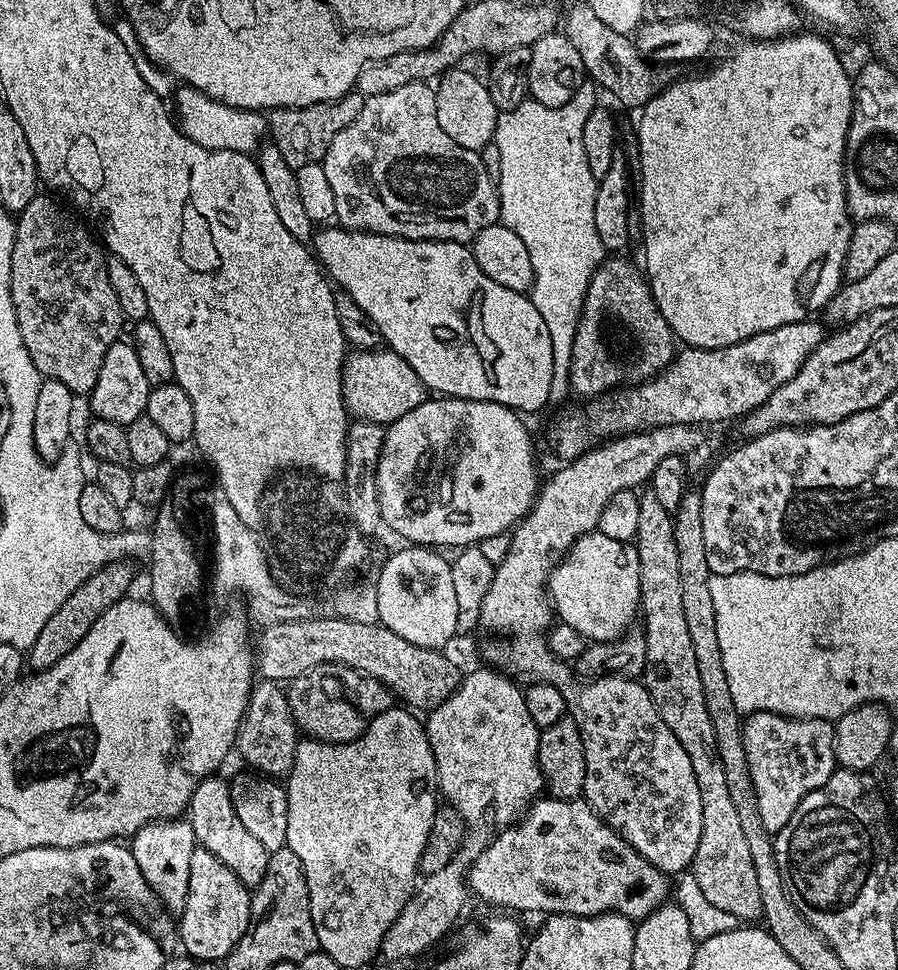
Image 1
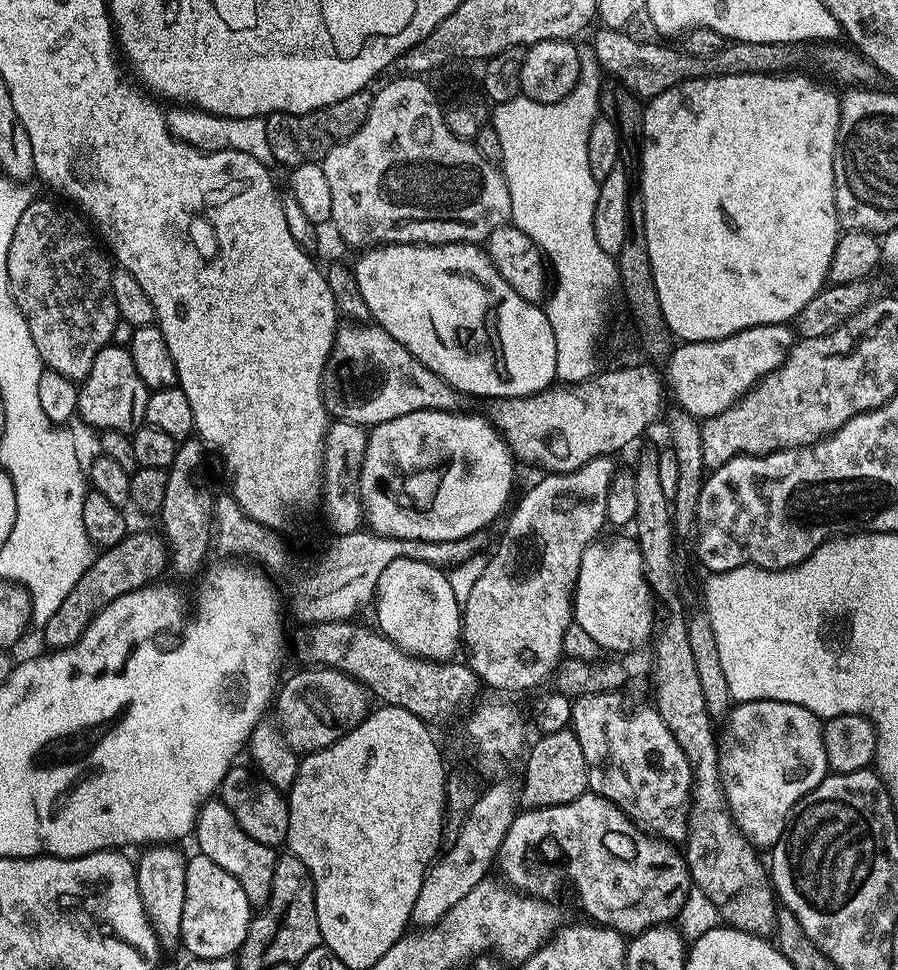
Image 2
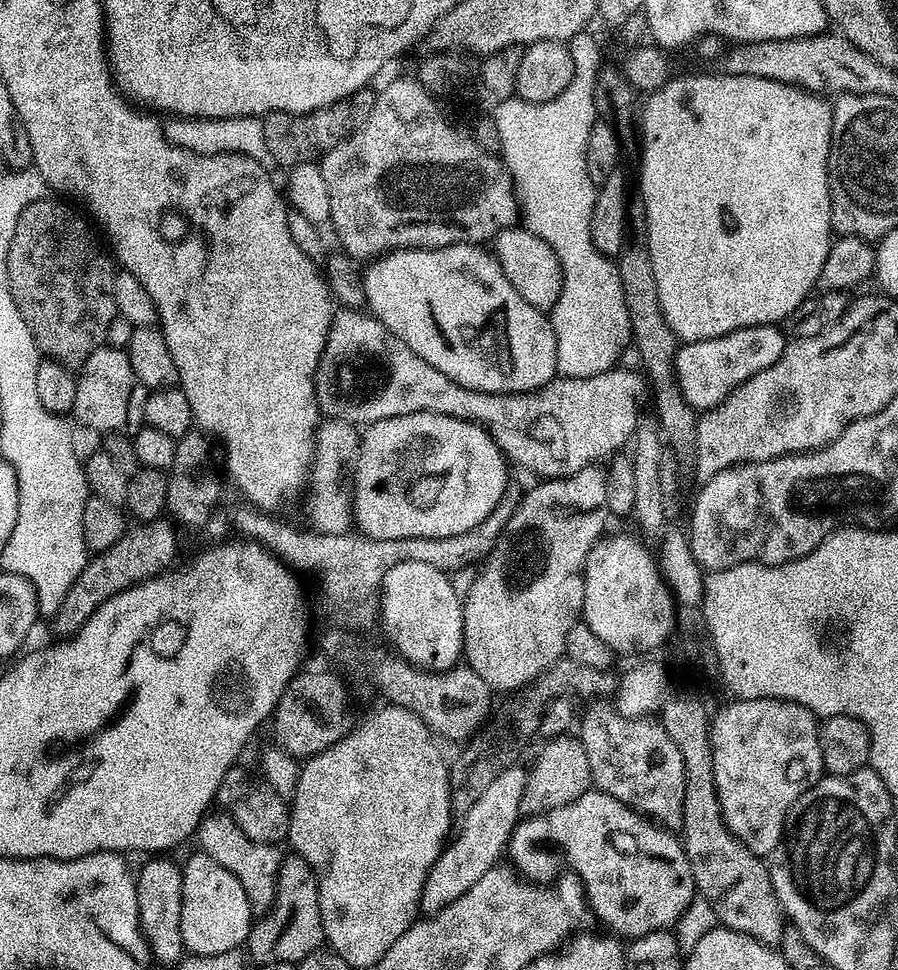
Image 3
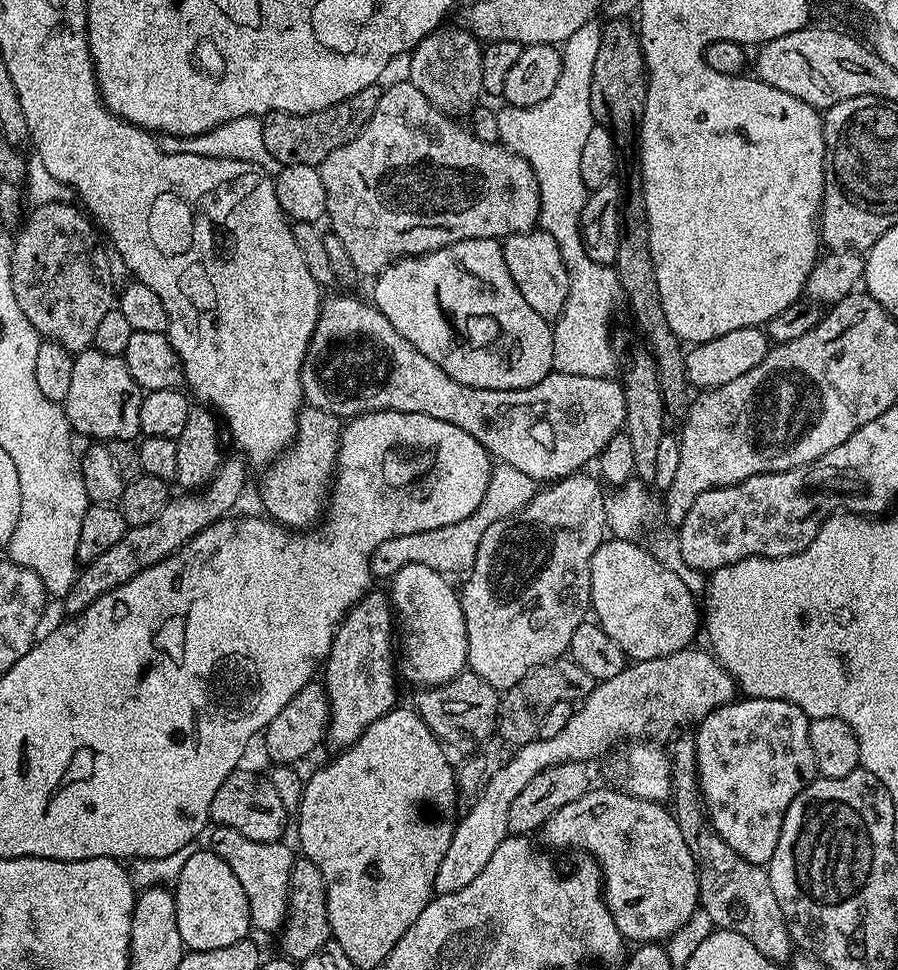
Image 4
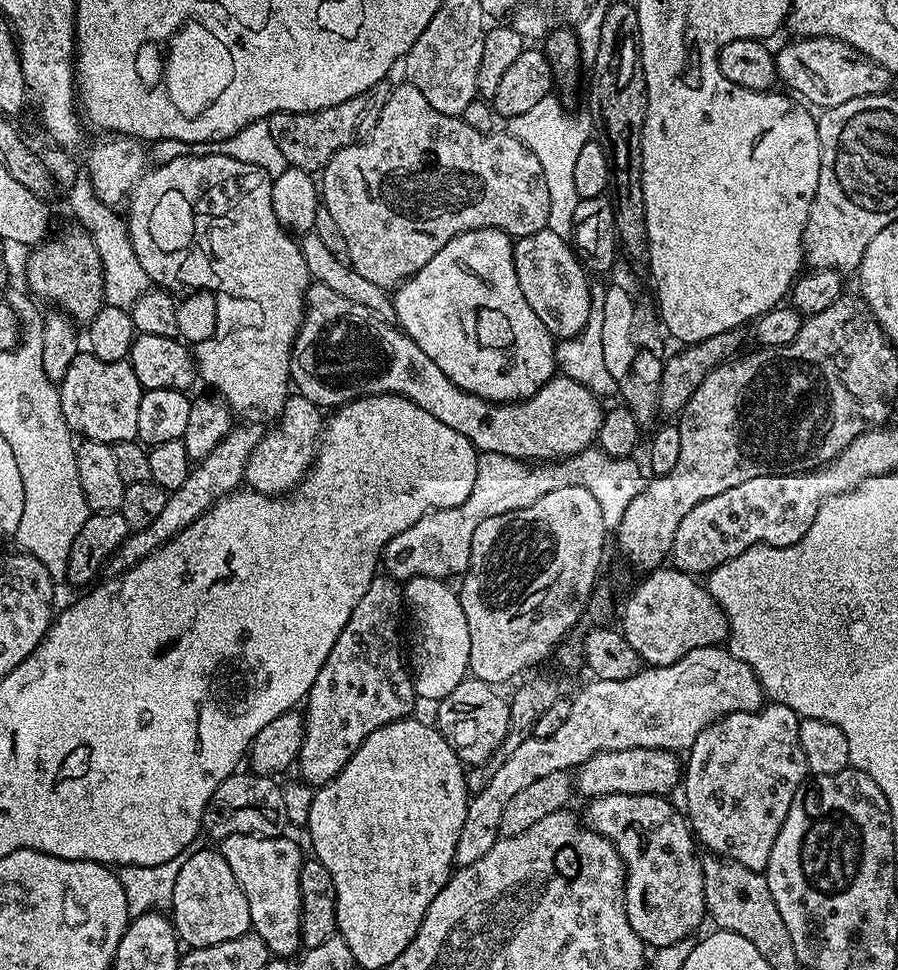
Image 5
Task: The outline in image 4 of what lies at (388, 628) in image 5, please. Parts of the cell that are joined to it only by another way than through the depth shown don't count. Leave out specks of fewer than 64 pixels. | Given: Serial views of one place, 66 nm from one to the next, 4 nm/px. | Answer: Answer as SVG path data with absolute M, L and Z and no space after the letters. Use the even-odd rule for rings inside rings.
M372 590L348 609L336 630L328 659L322 664L322 683L328 695L326 744L332 750L349 748L374 721L397 707L398 660L392 657L392 624L394 628L389 597Z

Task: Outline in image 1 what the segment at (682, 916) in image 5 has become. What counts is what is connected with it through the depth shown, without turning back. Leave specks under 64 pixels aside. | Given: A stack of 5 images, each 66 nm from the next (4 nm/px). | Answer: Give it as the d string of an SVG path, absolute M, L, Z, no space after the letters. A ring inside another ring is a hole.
M583 798L537 799L519 822L505 828L508 828L505 832L489 839L488 845L482 854L478 854L474 866L470 866L468 871L469 893L475 899L477 896L493 904L496 910L544 912L558 916L601 916L604 912L617 912L627 920L639 922L669 899L670 880L665 872L626 843L601 816L593 812Z

